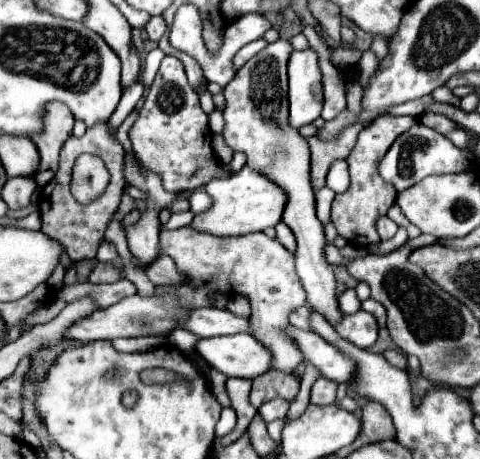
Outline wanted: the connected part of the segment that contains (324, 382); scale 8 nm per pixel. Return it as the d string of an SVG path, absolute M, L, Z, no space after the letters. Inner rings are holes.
M319 377L311 387L311 403L315 403L315 405L331 405L331 403L335 403L335 391L337 391L335 381Z

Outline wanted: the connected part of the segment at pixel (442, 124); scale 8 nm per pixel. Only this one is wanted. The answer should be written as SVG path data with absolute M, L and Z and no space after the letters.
M433 112L423 113L423 115L419 117L419 121L421 121L423 125L427 125L427 127L439 131L439 133L447 133L447 131L453 131L453 129L455 129L453 121L446 116Z

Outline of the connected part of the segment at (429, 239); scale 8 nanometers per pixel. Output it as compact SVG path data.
M421 234L420 236L407 240L406 244L413 251L415 249L434 244L436 242L436 238L430 234Z

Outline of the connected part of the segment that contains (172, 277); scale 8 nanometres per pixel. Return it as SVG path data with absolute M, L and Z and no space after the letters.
M161 255L157 261L153 261L147 269L145 269L147 277L151 279L151 283L155 283L155 287L161 287L161 285L183 285L187 279L185 275L181 275L181 271L177 269L177 265L173 263L171 257L167 255Z

